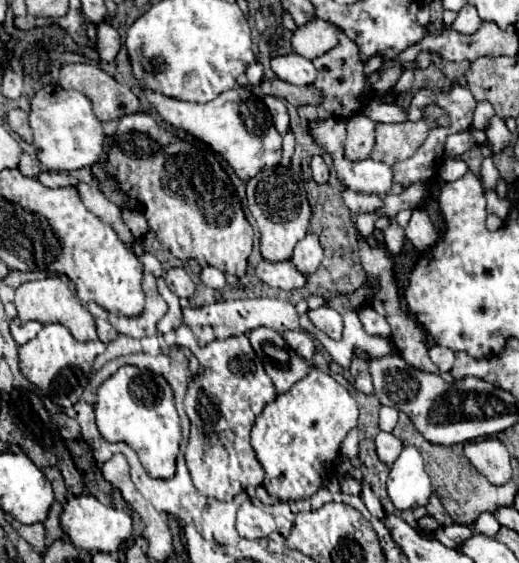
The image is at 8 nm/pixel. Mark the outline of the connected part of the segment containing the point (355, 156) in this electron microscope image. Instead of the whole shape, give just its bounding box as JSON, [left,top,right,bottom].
[345,113,375,161]

